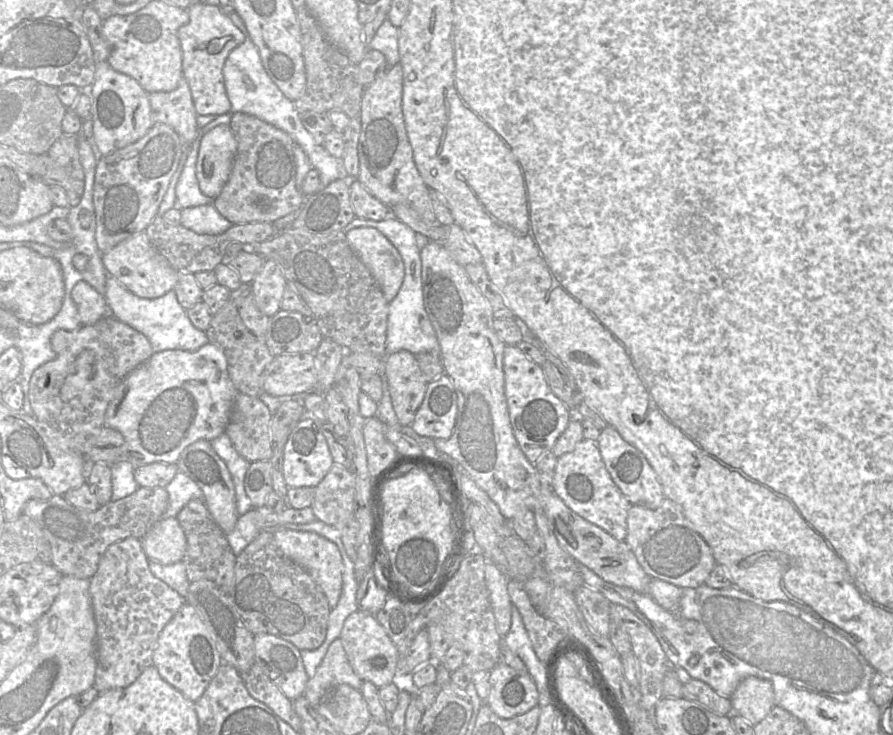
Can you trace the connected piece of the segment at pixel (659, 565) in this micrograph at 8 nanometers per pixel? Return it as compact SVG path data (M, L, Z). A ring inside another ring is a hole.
M669 499L655 510L632 506L628 511L625 543L651 579L666 581L683 589L705 585L717 565L711 547L695 531L682 509Z

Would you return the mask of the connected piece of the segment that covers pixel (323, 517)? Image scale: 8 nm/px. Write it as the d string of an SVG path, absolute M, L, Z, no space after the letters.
M334 463L322 481L315 487L315 495L310 506L315 519L342 529L350 517L355 516L356 479L353 472L341 464Z

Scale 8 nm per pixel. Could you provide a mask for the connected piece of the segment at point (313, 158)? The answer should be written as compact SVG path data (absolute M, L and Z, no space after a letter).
M245 39L242 44L231 51L223 68L223 76L226 93L231 103L231 113L240 112L253 115L287 132L305 151L312 167L319 171L321 181L319 190L337 179L357 180L348 177L342 158L333 157L322 144L316 143L312 134L304 127L294 101L285 97L270 79L263 68L256 46L249 39Z

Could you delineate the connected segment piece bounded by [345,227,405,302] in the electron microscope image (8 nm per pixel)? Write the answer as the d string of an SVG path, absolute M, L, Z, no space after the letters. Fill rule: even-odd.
M372 227L345 232L347 244L369 269L388 302L398 294L405 275L399 251L380 231Z

